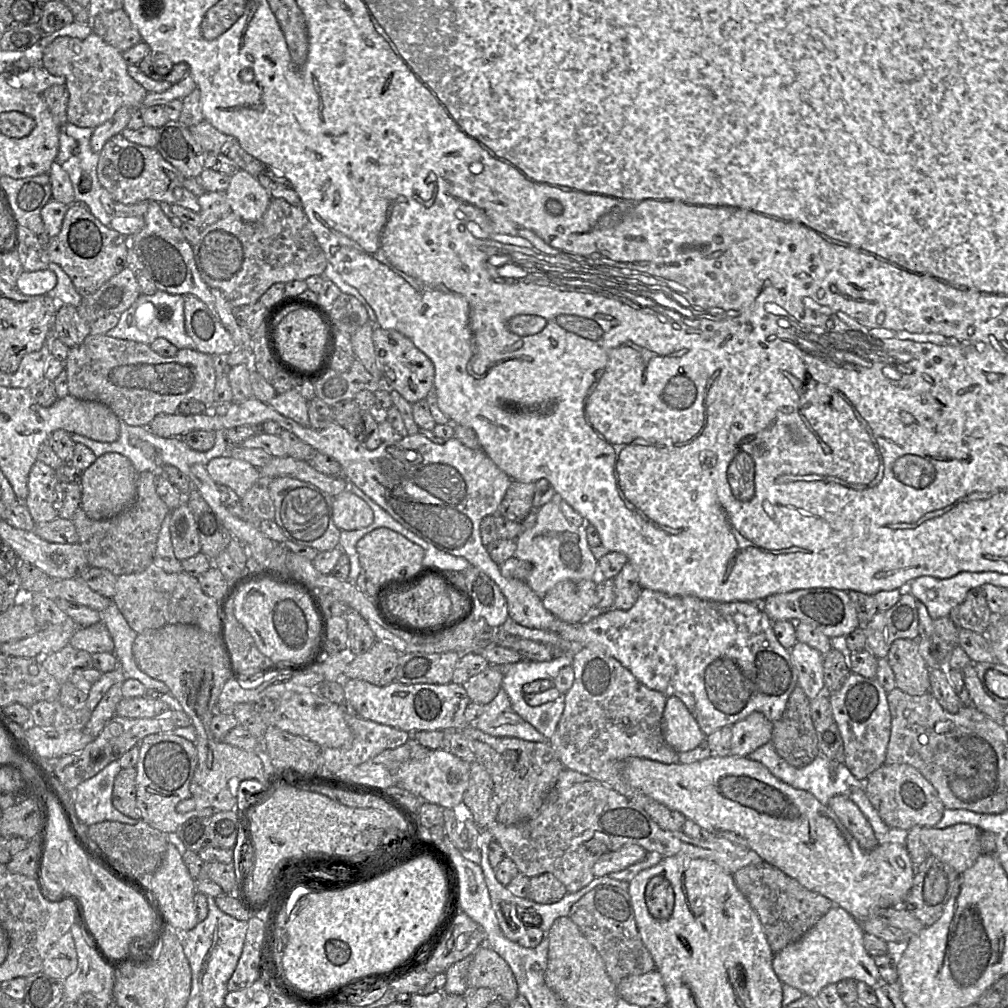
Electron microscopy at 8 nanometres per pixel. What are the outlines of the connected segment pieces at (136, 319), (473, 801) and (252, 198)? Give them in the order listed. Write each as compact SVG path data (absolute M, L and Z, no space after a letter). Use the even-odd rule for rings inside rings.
M159 290L152 295L141 294L133 305L119 316L117 325L109 330L106 335L147 345L158 338L165 338L178 350L194 349L194 342L185 330L184 296L171 295Z
M478 761L470 763L470 777L463 804L470 810L481 830L496 821L498 806L493 782L485 767Z
M238 170L231 176L225 194L230 211L245 222L259 220L271 201L270 194L259 183L257 177L244 170Z

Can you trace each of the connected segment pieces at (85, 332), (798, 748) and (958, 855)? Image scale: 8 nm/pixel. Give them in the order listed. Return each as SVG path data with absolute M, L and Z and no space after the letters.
M59 304L54 318L54 334L69 348L81 344L91 334L90 325L78 314L77 307Z
M797 685L782 716L773 723L770 741L777 754L796 768L809 765L820 754L810 705L811 700Z
M957 824L942 830L921 828L920 839L929 854L962 874L972 867L982 854L980 833L981 831L975 826Z

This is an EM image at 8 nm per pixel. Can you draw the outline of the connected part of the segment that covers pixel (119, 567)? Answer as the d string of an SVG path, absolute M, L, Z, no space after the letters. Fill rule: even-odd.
M148 471L139 473L134 503L112 518L94 520L89 518L81 507L76 510L72 521L89 567L107 569L120 576L141 572L154 562L161 525L171 511L156 492L157 476L158 474Z

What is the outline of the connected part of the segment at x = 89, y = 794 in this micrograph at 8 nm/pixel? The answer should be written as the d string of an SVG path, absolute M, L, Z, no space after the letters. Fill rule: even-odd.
M113 761L75 788L73 804L80 822L90 826L103 821L117 821L128 825L139 821L125 816L112 804L114 779L121 769L119 762Z

